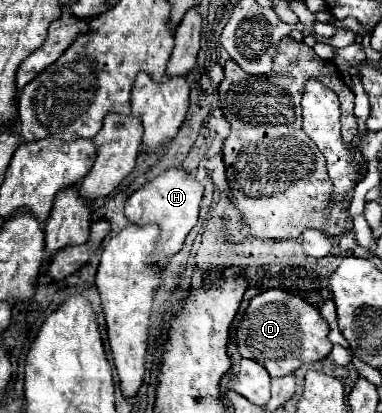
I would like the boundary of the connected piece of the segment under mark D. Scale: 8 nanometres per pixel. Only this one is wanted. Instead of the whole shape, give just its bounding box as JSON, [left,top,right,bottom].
[235,288,333,378]

